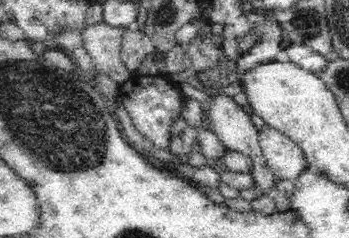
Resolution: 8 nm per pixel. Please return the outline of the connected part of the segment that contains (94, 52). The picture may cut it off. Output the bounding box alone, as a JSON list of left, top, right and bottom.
[80,21,131,84]

